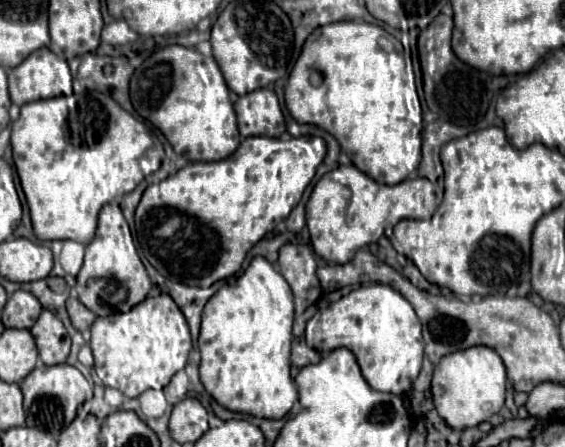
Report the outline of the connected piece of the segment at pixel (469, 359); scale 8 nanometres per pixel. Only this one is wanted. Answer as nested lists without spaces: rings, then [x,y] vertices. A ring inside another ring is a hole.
[[[472,346],[444,356],[434,368],[432,400],[440,418],[454,430],[464,430],[490,420],[504,406],[506,370],[502,358],[488,346]]]

